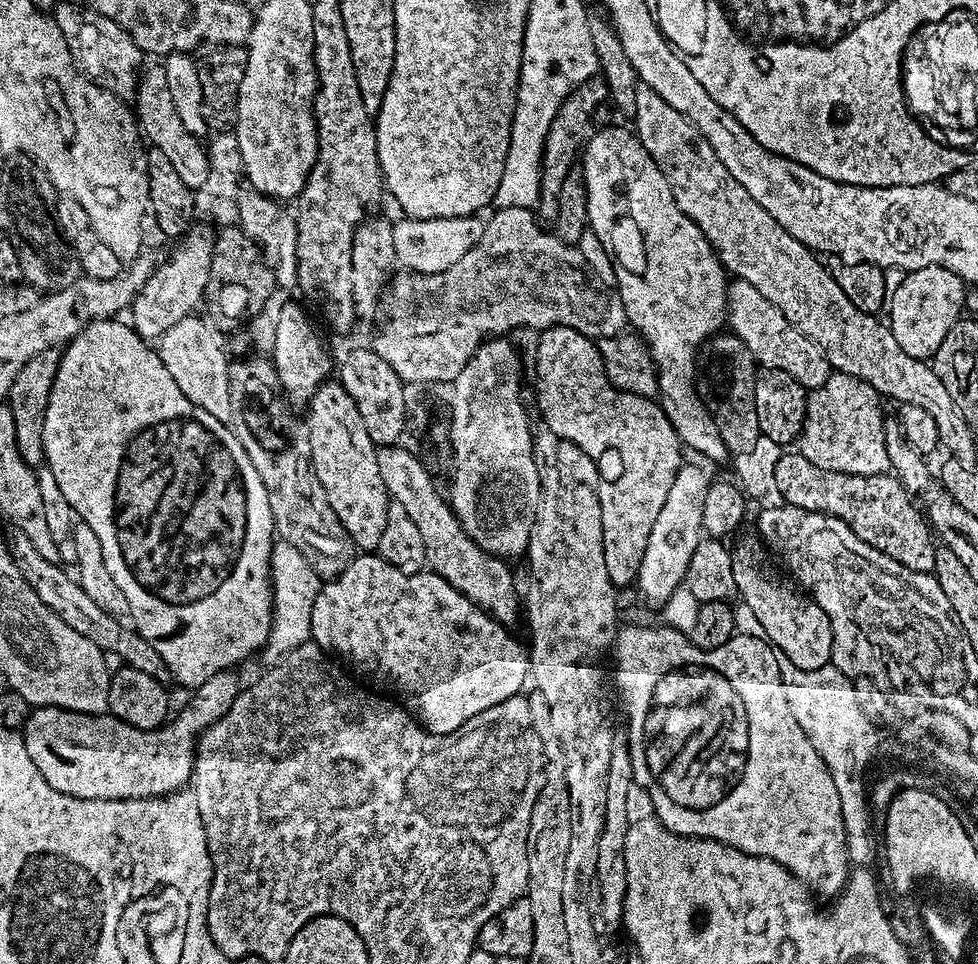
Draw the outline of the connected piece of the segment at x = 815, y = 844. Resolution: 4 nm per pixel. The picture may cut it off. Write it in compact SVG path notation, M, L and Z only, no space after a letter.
M736 634L724 646L703 653L712 668L720 668L736 684L736 696L744 696L744 704L748 704L752 760L740 772L740 780L724 784L728 788L724 804L720 800L704 804L708 796L696 796L696 804L688 804L680 796L680 780L672 780L668 792L660 788L660 780L646 780L646 787L653 800L655 819L668 831L698 840L716 840L747 856L770 858L791 872L805 889L835 898L844 891L850 875L847 834L837 787L824 759L814 750L794 714L790 714L782 668L776 665L771 651L759 635Z

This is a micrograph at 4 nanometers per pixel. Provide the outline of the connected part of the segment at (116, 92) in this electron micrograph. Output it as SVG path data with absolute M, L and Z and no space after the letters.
M64 8L60 12L64 21L59 21L58 27L73 64L91 83L99 84L105 92L112 93L117 101L131 101L140 82L140 63L146 60L145 53L140 51L140 47L114 21L95 14L87 15L83 16L72 8Z

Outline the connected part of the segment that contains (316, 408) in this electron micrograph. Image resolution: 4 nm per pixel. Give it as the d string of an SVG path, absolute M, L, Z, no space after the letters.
M338 382L320 384L311 395L307 408L306 431L310 442L312 473L318 478L322 490L326 490L330 510L338 514L338 522L344 527L344 536L352 539L360 550L379 549L382 530L386 530L390 499L376 462L377 445L373 444L370 434L366 434L366 426L362 426L362 418L350 394L346 394Z

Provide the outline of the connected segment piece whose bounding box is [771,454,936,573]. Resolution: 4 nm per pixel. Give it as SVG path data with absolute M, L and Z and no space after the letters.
M799 454L781 455L774 466L771 483L780 491L781 501L806 512L825 512L837 516L856 536L859 543L889 556L912 572L931 573L936 565L932 540L924 533L925 521L912 506L904 485L892 474L846 476L841 472L823 472Z

